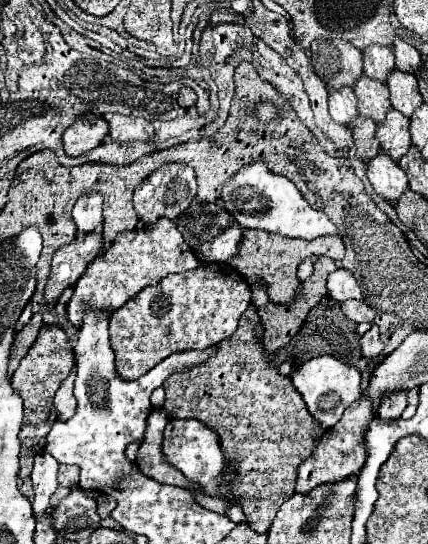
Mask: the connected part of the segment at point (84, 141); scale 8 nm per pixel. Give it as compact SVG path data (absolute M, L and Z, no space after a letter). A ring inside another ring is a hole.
M94 113L78 115L76 121L62 133L64 153L66 155L80 155L96 145L102 143L102 139L108 135L108 123Z

